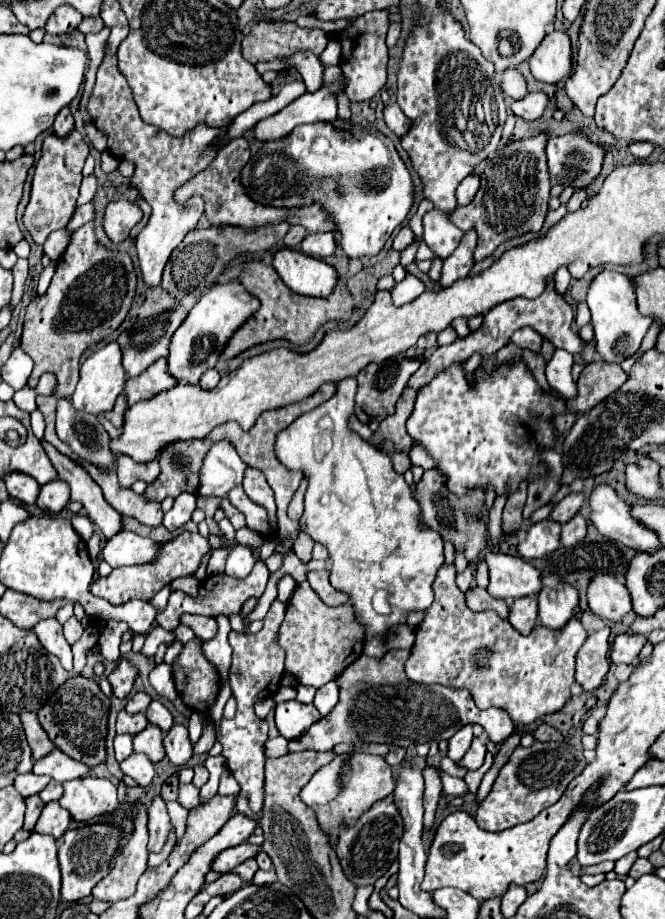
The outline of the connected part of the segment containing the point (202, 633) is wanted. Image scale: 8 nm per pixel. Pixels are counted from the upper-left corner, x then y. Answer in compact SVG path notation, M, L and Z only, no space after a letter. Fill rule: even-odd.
M184 614L180 622L194 630L194 634L202 640L212 640L218 634L218 624L212 616L198 616L198 614Z

